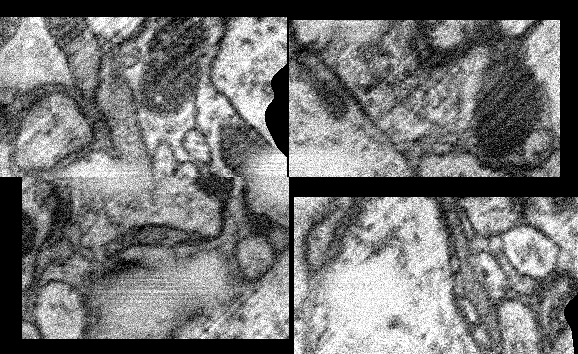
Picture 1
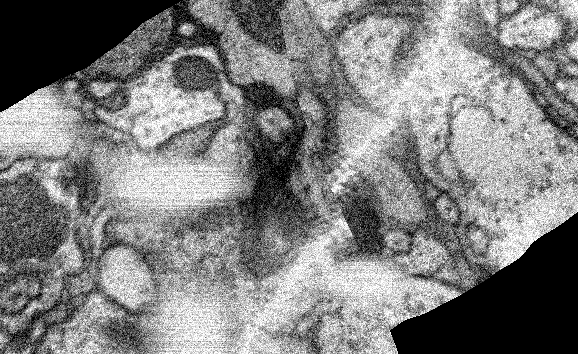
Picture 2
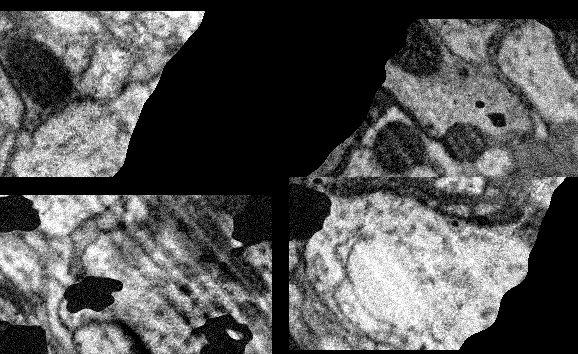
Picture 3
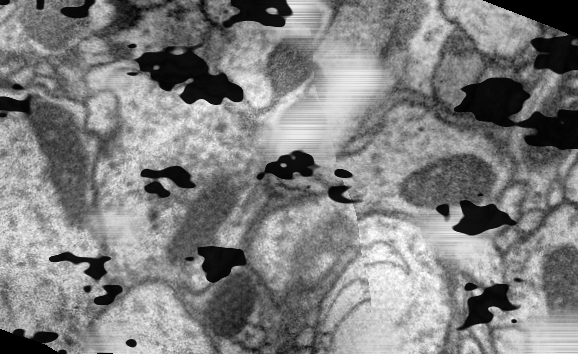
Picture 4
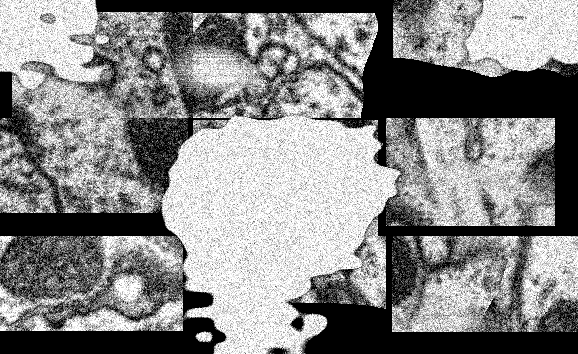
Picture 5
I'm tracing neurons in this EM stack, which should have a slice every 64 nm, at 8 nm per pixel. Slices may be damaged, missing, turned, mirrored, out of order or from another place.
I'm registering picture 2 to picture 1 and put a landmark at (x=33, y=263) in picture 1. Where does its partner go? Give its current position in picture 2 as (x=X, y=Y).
(x=83, y=238)

